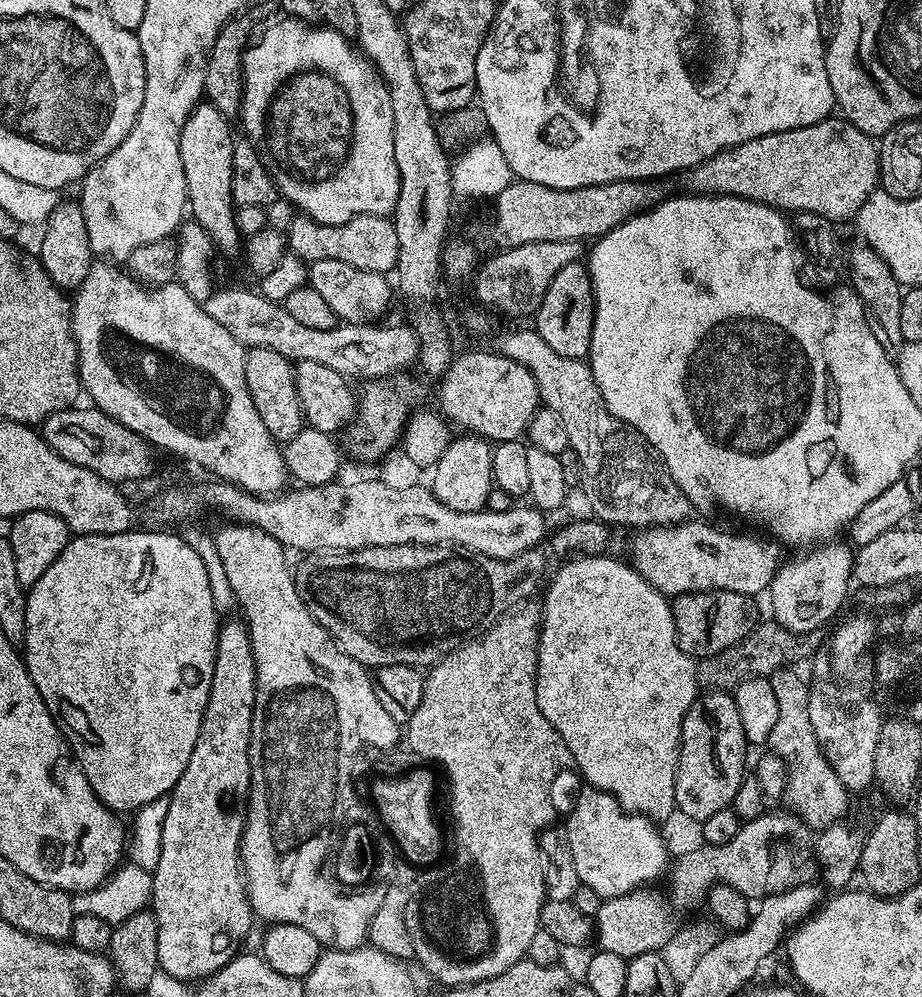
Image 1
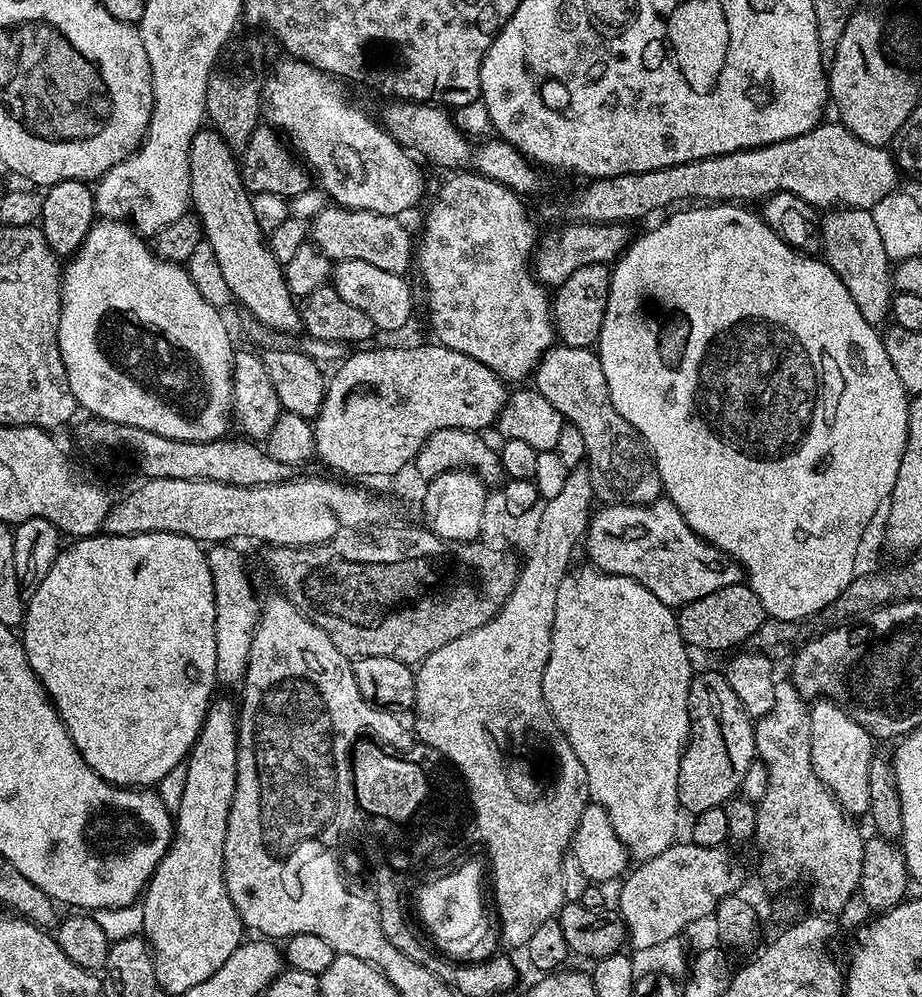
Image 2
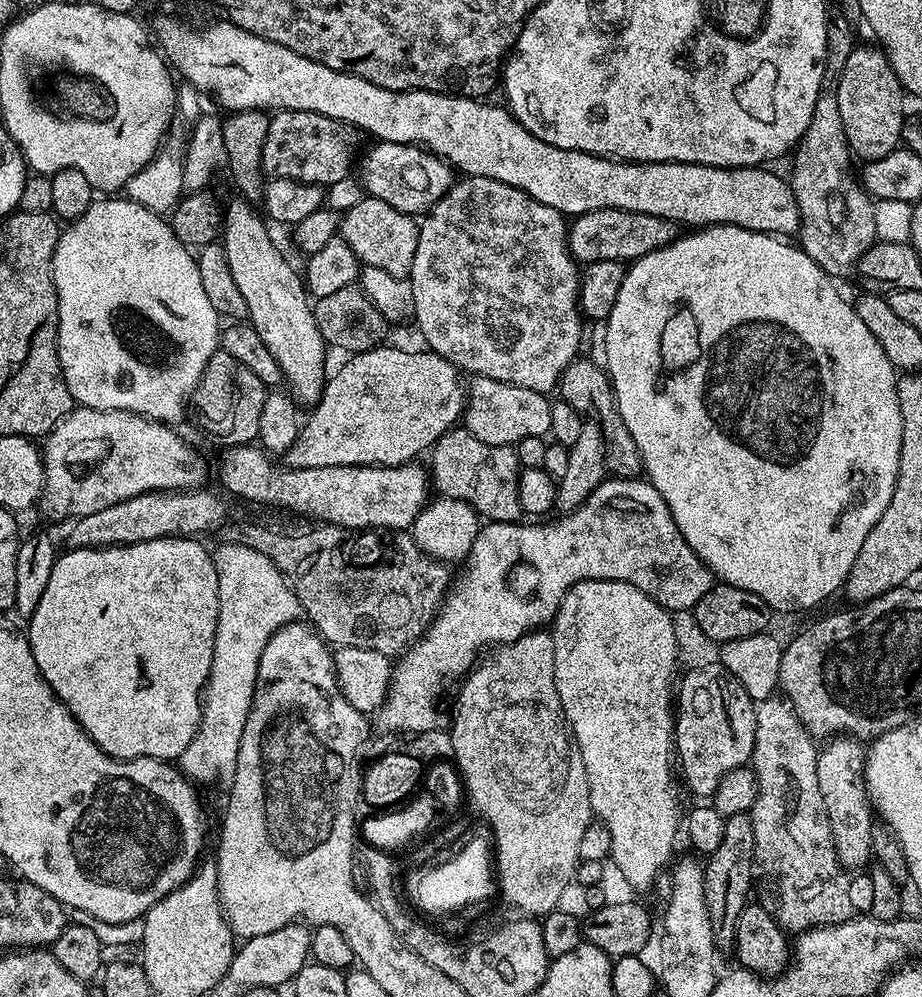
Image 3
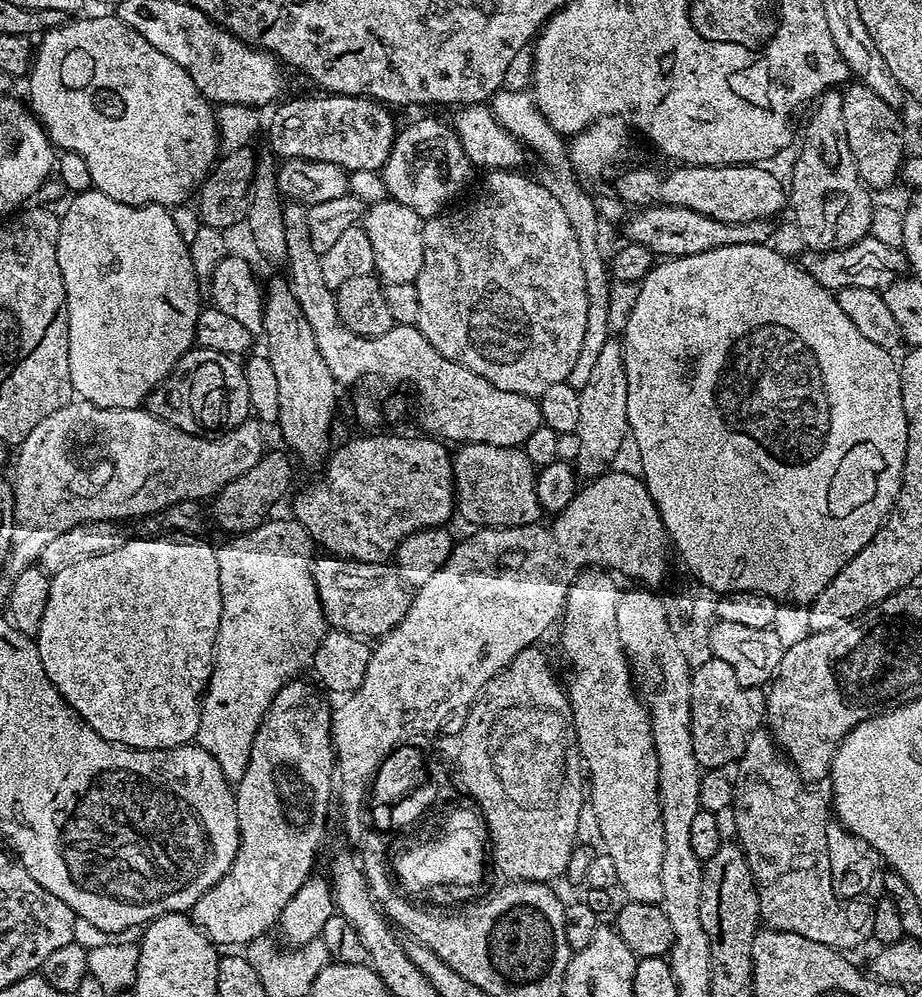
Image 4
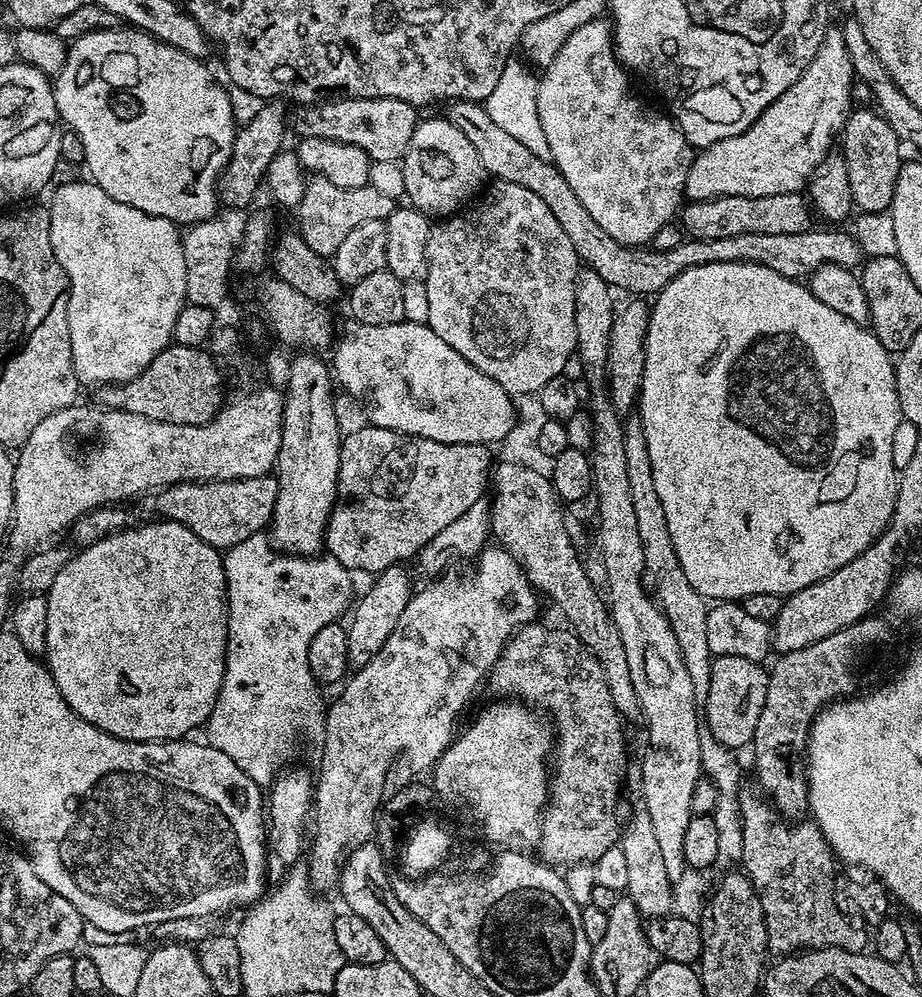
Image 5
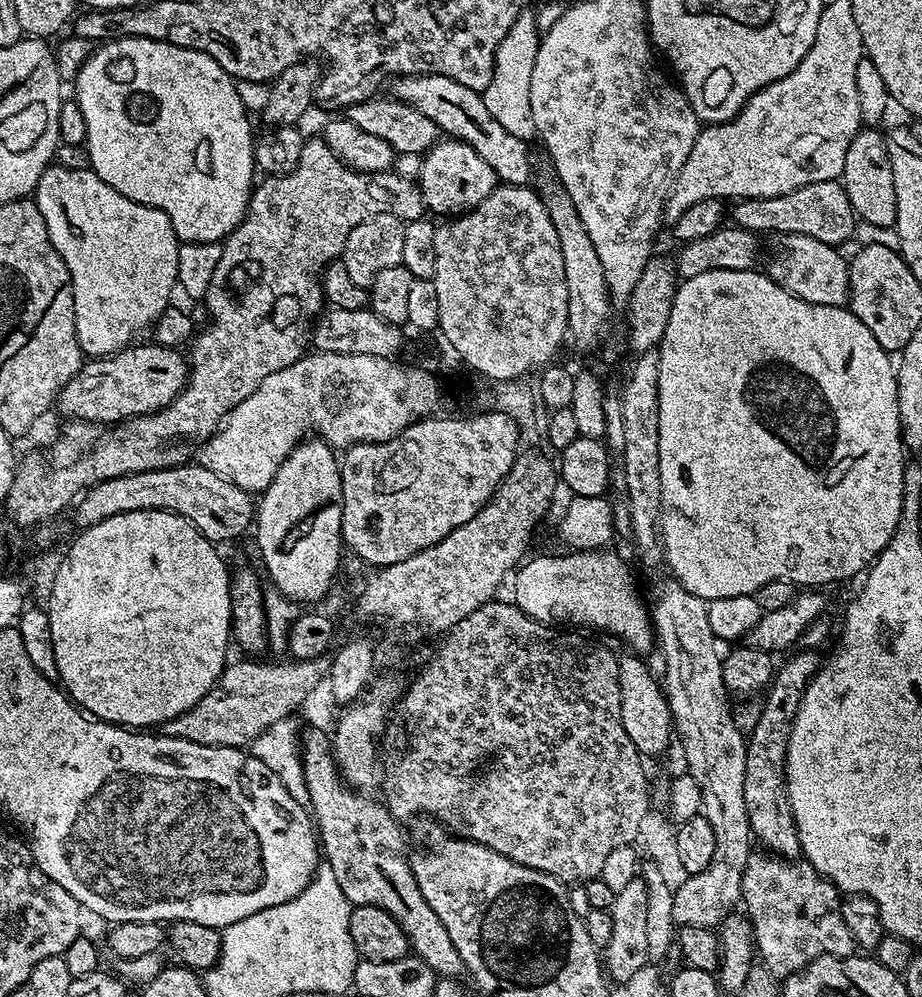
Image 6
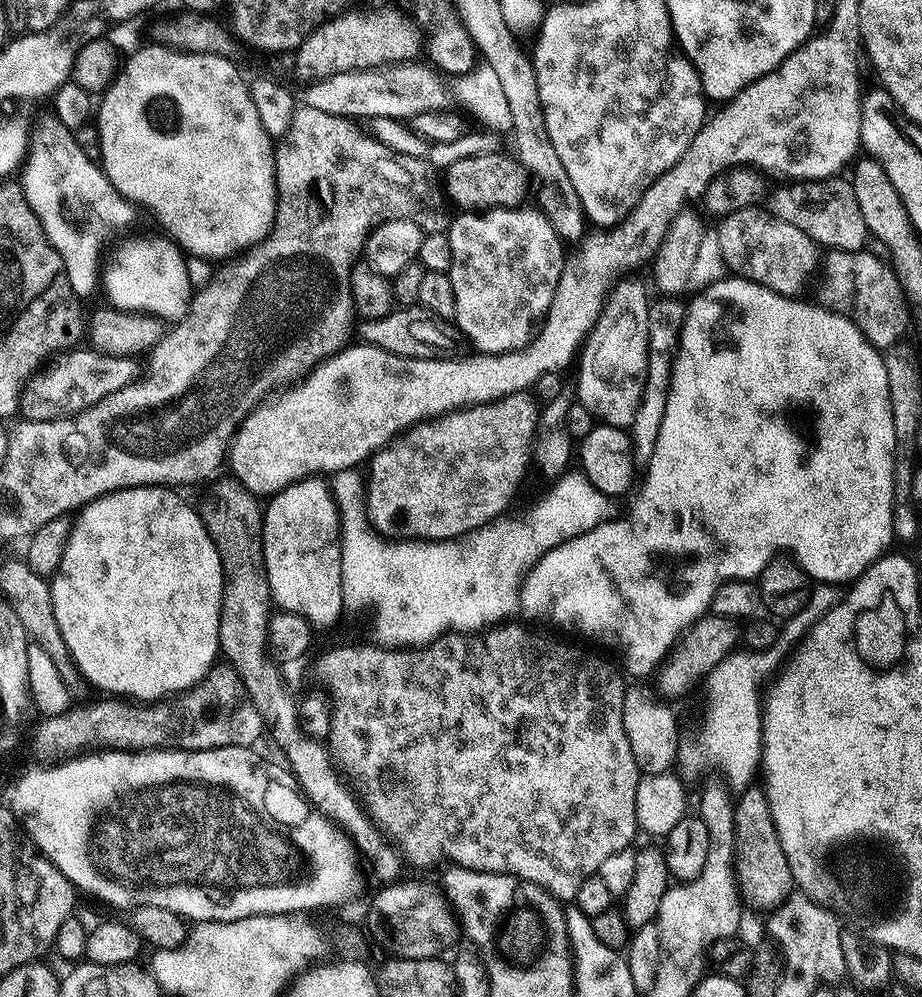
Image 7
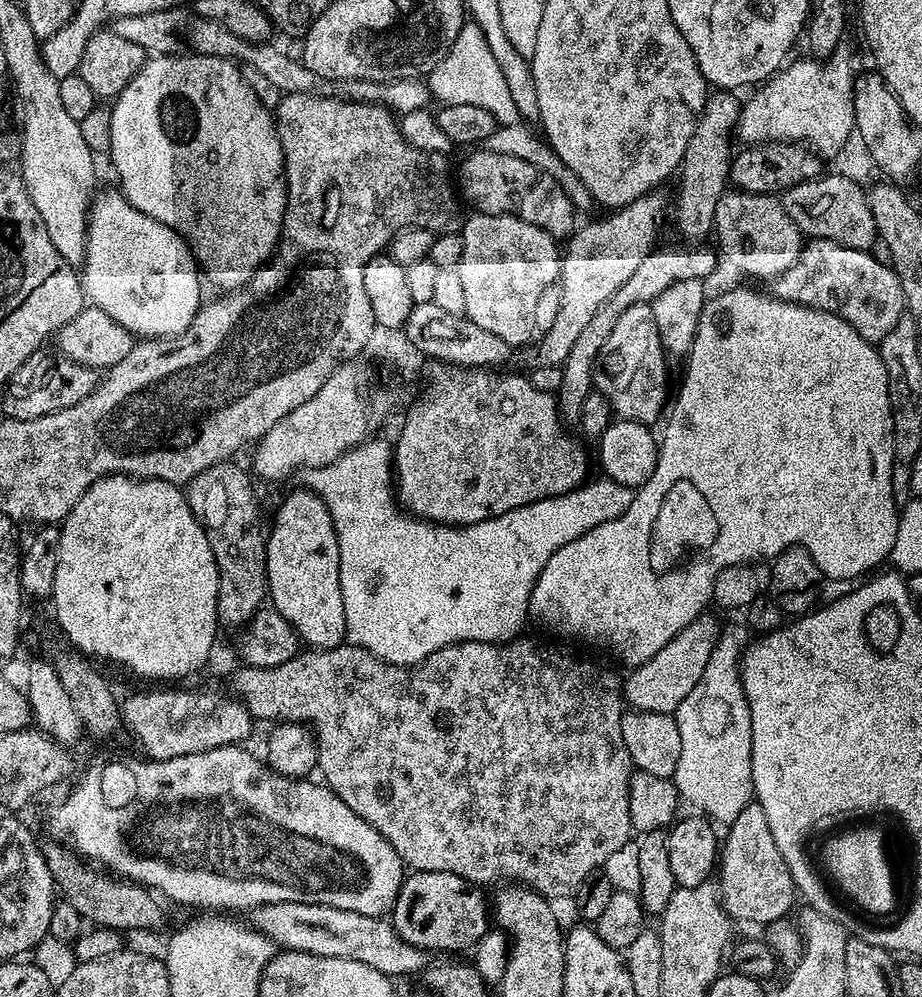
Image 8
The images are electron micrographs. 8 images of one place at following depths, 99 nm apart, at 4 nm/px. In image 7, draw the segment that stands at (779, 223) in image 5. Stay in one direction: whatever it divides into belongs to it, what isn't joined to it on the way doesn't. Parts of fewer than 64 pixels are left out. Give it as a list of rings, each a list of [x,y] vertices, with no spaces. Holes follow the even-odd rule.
[[[851,179],[806,180],[788,182],[783,186],[785,188],[780,188],[777,192],[775,189],[770,196],[770,211],[773,216],[782,218],[782,222],[798,226],[798,230],[802,230],[810,239],[815,240],[817,245],[828,250],[858,252],[867,245],[864,243],[869,243],[866,218],[862,218],[858,198],[854,198]]]

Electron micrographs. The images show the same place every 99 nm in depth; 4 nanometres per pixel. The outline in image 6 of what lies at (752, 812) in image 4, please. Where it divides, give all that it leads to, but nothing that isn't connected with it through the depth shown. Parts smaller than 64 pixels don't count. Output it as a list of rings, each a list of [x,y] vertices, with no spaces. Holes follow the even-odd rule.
[[[753,850],[742,874],[740,898],[752,923],[759,963],[778,981],[802,972],[819,956],[850,956],[857,951],[850,926],[842,922],[841,893],[803,858],[786,860],[767,850]]]

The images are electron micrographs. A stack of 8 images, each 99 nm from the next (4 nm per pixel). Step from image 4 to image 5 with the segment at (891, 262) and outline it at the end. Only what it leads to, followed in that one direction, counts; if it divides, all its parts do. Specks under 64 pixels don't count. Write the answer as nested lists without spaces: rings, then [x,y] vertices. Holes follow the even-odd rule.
[[[454,100],[447,105],[446,118],[458,130],[470,138],[470,146],[478,150],[478,158],[482,162],[485,173],[489,177],[506,182],[518,182],[526,186],[526,190],[534,190],[546,206],[550,206],[550,214],[558,218],[558,226],[566,230],[566,238],[574,242],[574,250],[580,256],[580,263],[592,268],[596,274],[608,284],[612,290],[621,288],[624,292],[649,292],[655,294],[694,266],[706,266],[714,262],[744,262],[766,266],[778,274],[791,280],[811,277],[814,270],[823,264],[837,264],[843,268],[855,269],[861,263],[862,251],[855,235],[848,232],[827,232],[817,227],[802,234],[734,234],[734,238],[714,238],[713,240],[693,240],[686,238],[674,250],[653,252],[644,246],[632,247],[620,244],[590,214],[586,214],[586,206],[578,202],[578,194],[570,190],[570,182],[562,178],[560,169],[551,160],[538,158],[538,154],[530,154],[518,138],[514,138],[502,130],[490,118],[483,103],[475,100]]]

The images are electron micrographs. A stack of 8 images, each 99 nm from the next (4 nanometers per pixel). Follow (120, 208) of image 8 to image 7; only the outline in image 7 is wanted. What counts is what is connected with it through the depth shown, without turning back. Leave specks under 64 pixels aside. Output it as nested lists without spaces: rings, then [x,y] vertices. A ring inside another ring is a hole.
[[[132,236],[129,240],[122,241],[109,262],[107,259],[103,265],[102,292],[104,288],[108,295],[107,303],[111,307],[119,308],[121,312],[139,312],[146,316],[155,316],[157,320],[175,322],[184,319],[187,314],[194,287],[187,277],[185,253],[171,239],[160,236]]]

